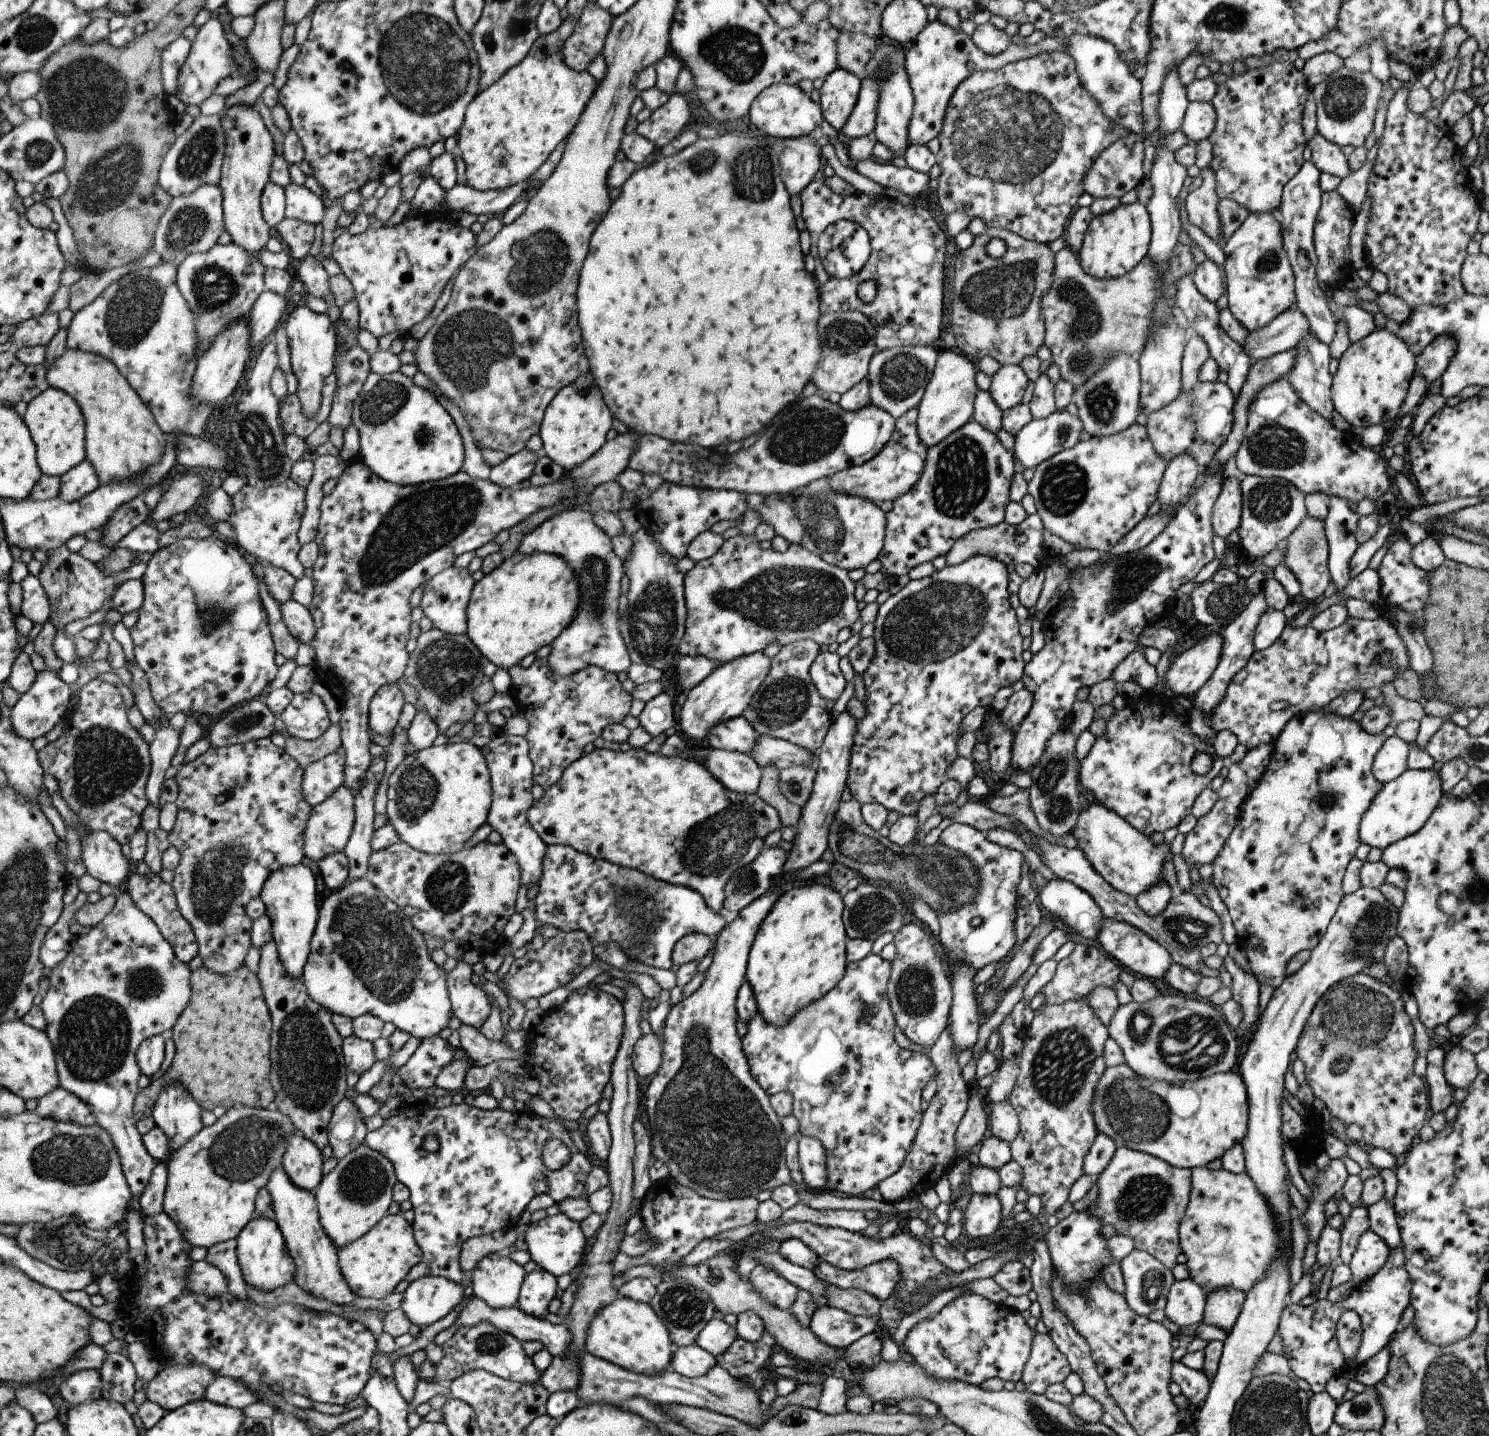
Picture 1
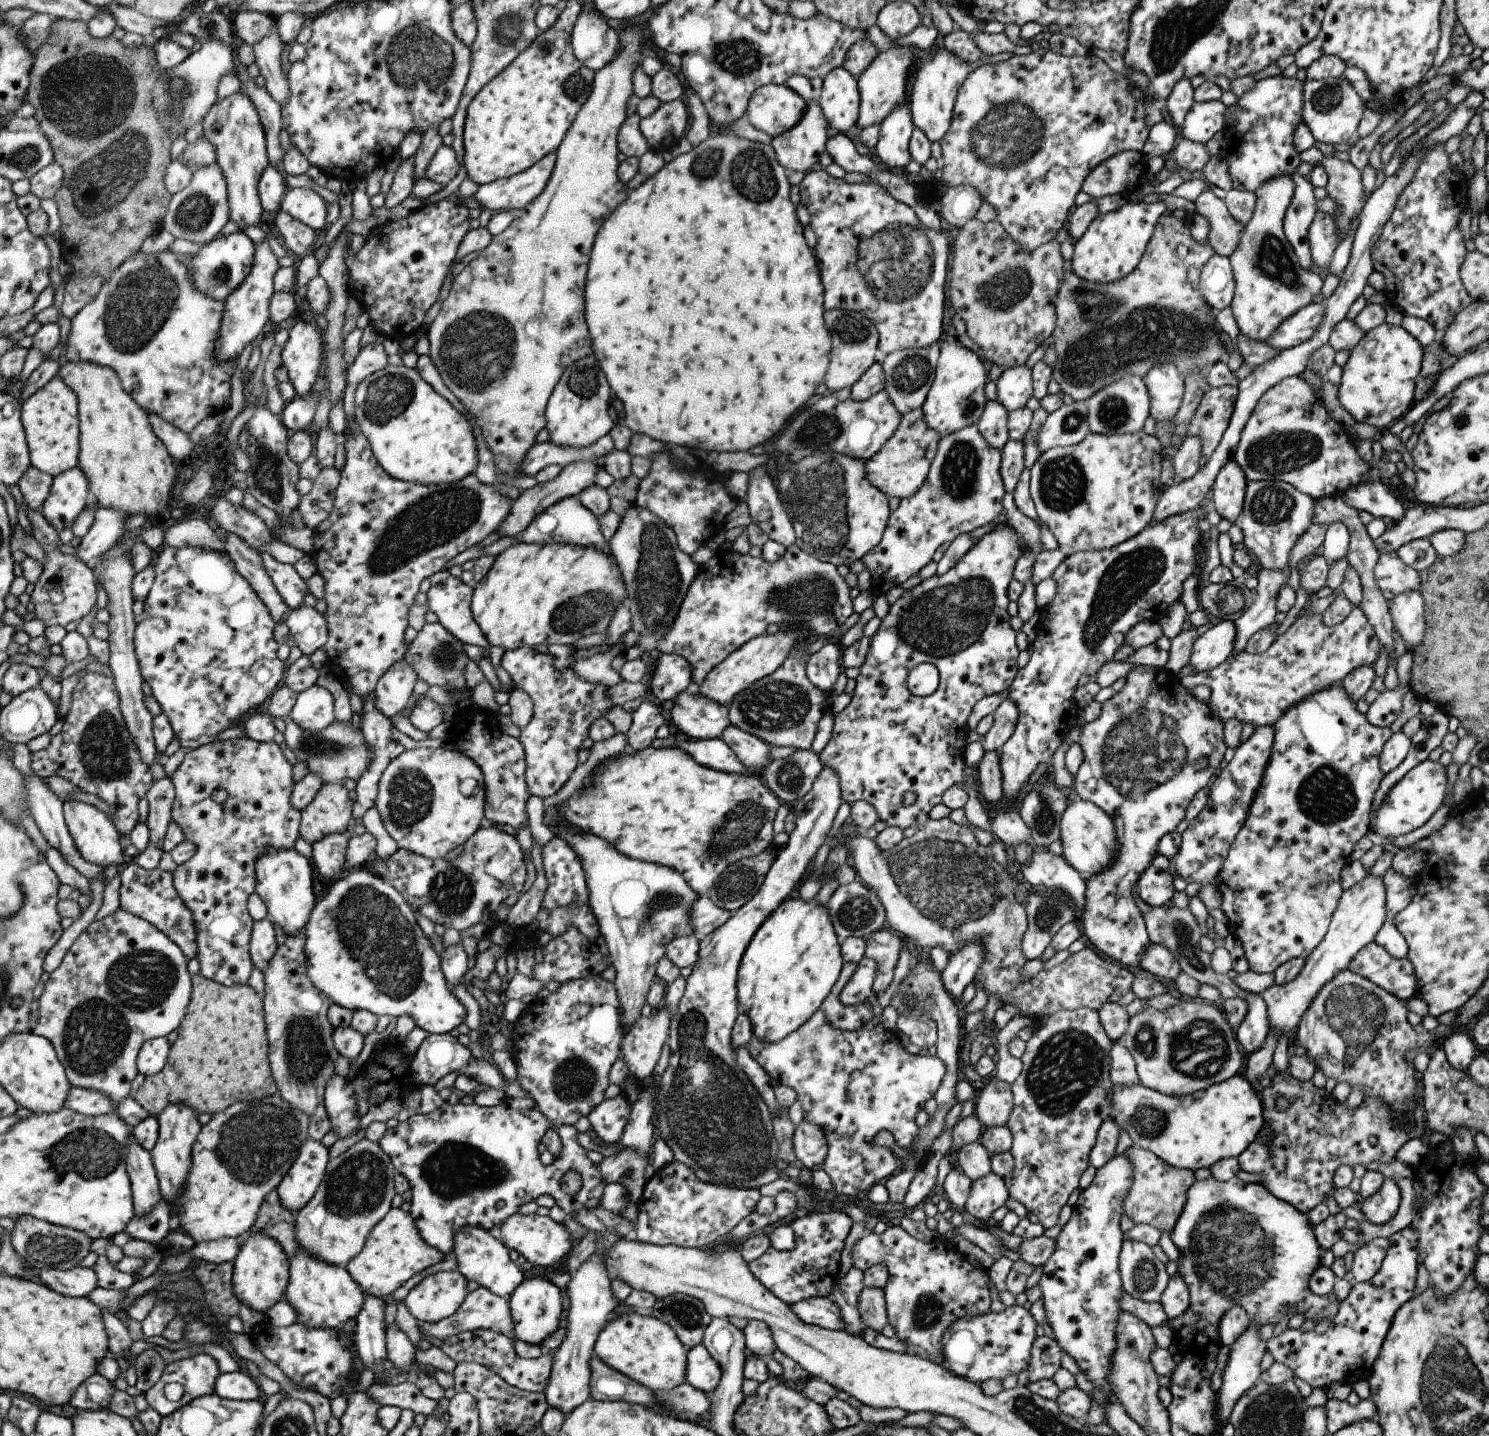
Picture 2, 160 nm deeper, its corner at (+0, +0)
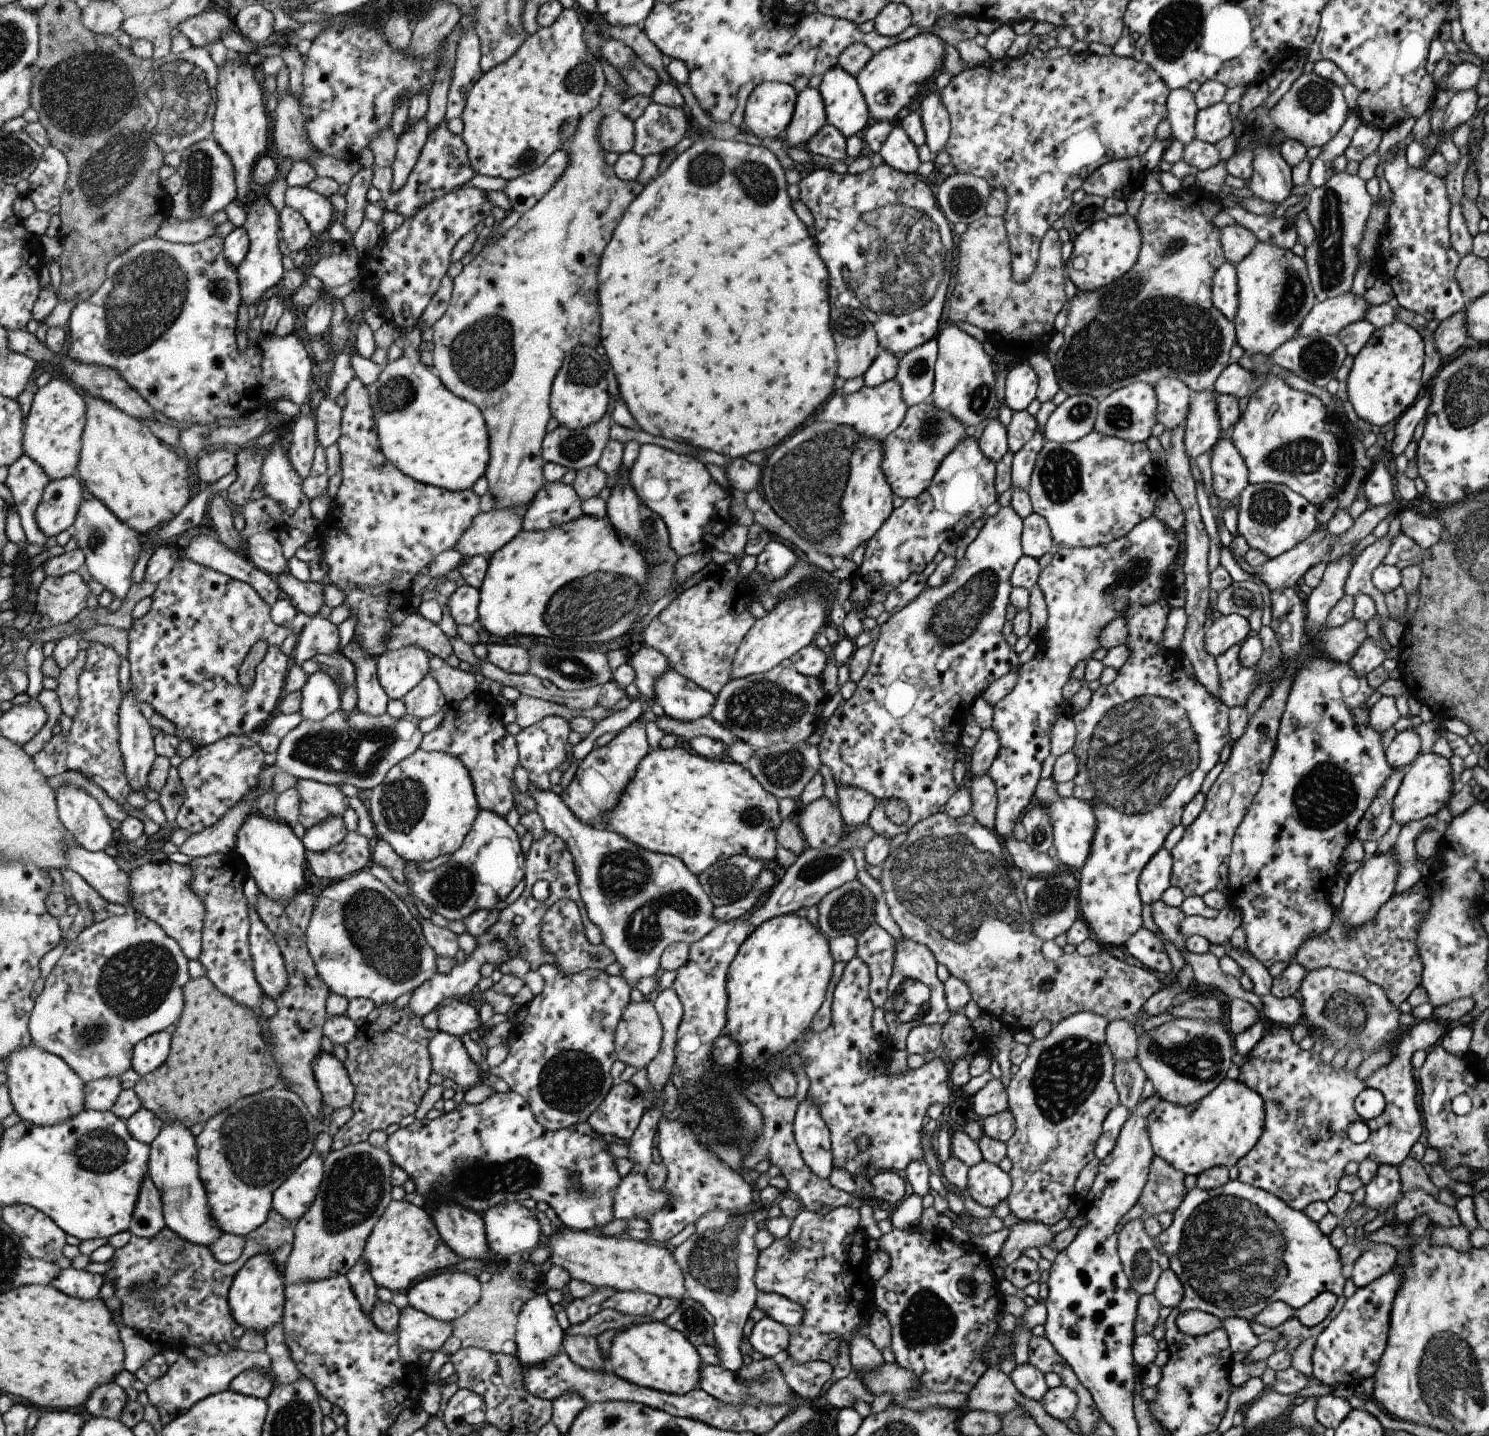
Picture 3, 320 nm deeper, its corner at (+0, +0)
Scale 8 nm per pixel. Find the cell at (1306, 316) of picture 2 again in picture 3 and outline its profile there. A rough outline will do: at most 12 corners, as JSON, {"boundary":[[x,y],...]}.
{"boundary":[[1350,292],[1315,302],[1296,335],[1336,335],[1364,318]]}

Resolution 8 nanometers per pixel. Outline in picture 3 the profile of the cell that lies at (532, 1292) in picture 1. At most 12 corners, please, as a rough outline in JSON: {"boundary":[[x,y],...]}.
{"boundary":[[545,1288],[519,1309],[513,1342],[528,1369],[559,1353],[557,1325]]}

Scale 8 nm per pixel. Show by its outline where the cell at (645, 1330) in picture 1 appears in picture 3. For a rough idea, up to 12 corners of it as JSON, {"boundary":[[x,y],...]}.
{"boundary":[[663,1321],[612,1338],[609,1370],[670,1395],[698,1388],[697,1349]]}

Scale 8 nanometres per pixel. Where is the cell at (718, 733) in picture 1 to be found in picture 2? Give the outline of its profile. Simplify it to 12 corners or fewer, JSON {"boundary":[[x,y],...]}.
{"boundary":[[693,688],[672,698],[679,735],[710,739],[727,725],[725,705]]}

